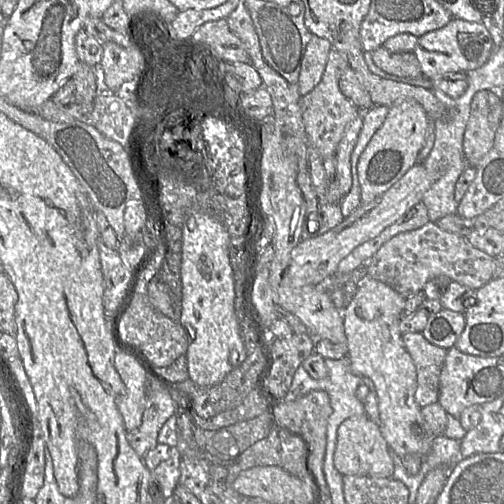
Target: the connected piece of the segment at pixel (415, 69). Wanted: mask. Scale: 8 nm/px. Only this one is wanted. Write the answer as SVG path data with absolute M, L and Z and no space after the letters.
M383 45L372 52L375 65L389 75L400 78L422 77L419 61L413 52L390 52Z

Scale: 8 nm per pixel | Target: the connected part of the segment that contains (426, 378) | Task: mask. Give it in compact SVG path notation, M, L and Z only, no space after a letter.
M421 332L404 333L402 340L417 371L416 402L421 407L437 402L447 349L430 343Z

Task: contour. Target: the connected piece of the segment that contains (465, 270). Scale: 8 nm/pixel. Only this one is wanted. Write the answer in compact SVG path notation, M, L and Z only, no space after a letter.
M430 221L418 229L400 233L383 244L367 263L367 274L408 298L422 291L424 285L437 276L447 276L476 290L493 278L494 263L495 257L475 248L465 236L443 230Z

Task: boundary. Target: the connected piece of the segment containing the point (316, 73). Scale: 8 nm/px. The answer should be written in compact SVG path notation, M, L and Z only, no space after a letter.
M312 35L305 50L298 80L299 94L302 97L321 81L331 49L332 45L327 39Z

